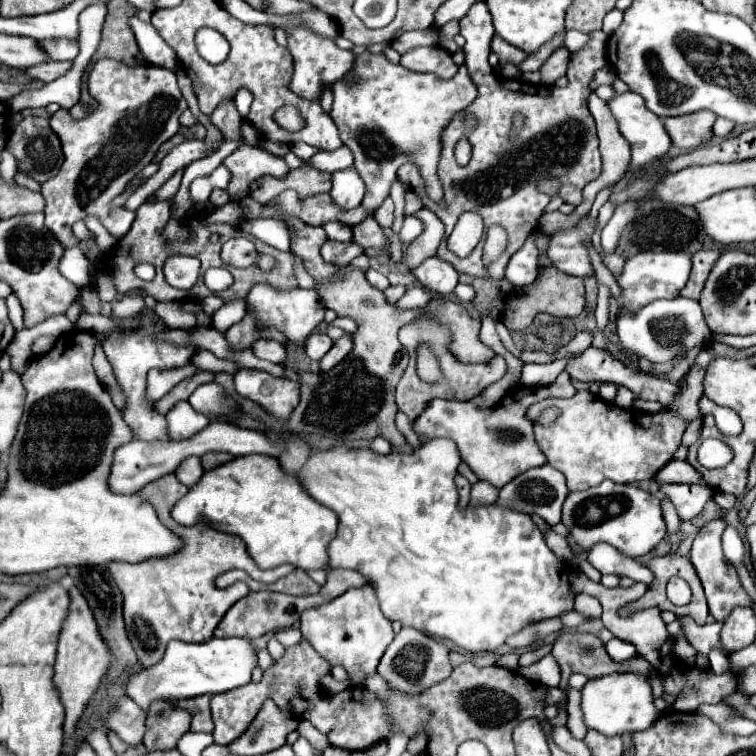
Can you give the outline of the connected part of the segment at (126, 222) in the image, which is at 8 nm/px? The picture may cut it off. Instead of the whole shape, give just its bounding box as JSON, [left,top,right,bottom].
[42,59,188,255]

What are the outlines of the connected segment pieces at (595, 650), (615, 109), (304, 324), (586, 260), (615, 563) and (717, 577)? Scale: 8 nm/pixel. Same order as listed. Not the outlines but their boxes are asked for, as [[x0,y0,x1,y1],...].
[[552,633,654,683],[608,91,670,171],[248,283,324,347],[548,217,598,277],[587,543,652,585],[690,519,754,621]]

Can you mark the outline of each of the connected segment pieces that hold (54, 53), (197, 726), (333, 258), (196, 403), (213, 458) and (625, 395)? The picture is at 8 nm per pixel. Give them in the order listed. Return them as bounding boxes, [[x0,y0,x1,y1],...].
[[42,39,78,61],[178,695,214,733],[320,239,364,267],[188,381,236,421],[202,453,234,471],[614,387,634,409]]

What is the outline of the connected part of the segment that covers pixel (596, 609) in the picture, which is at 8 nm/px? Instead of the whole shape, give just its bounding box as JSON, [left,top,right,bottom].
[574,593,602,617]

